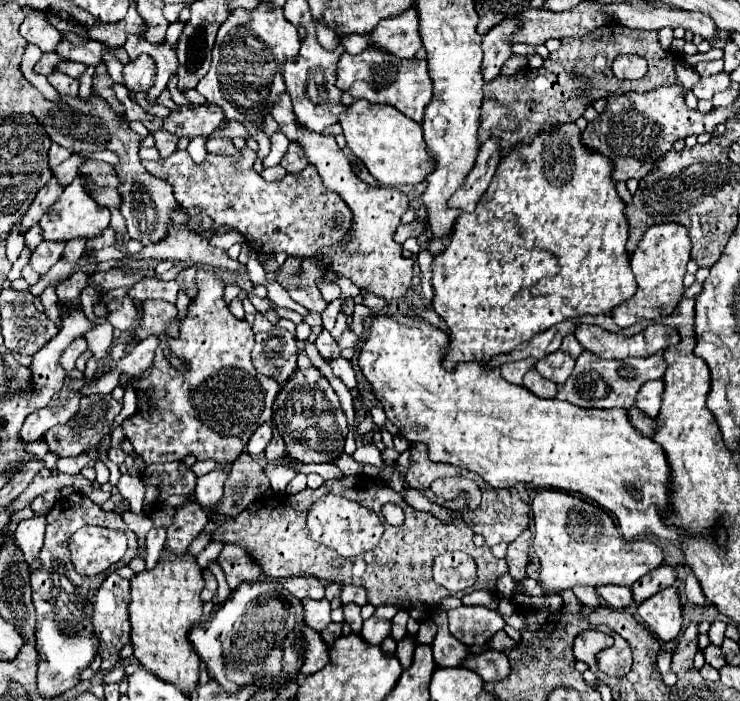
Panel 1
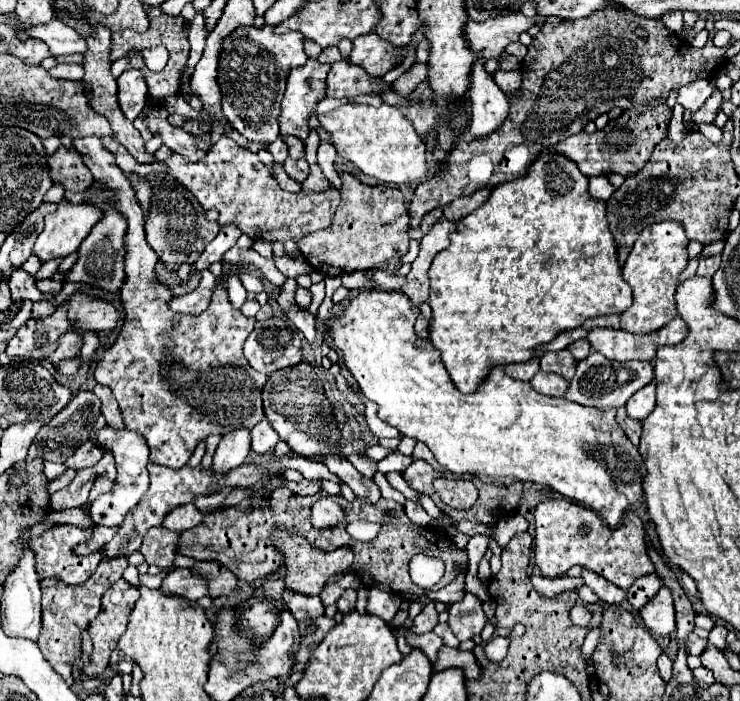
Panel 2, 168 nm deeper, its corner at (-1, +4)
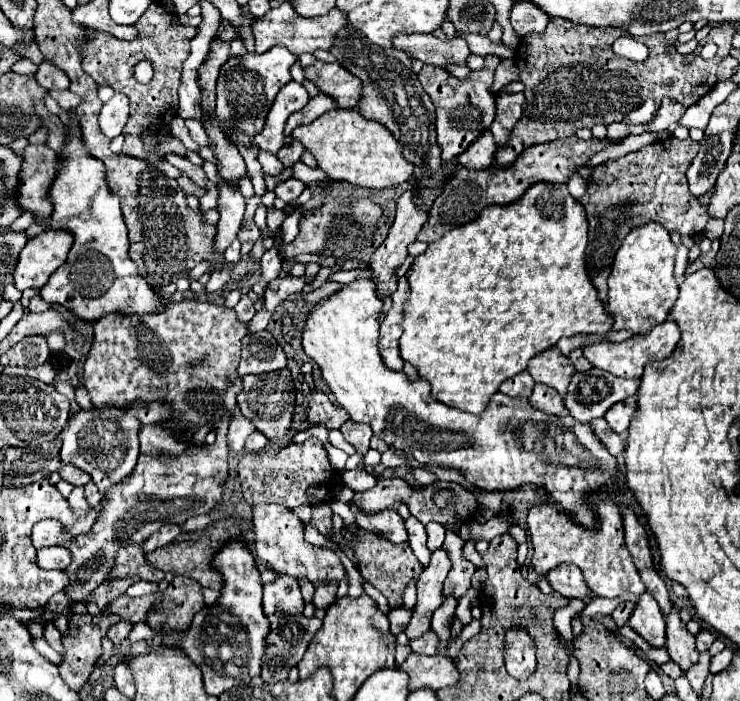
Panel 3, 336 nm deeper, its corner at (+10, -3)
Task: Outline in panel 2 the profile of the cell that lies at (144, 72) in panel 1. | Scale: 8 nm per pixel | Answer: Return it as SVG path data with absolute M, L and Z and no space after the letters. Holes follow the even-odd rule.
M130 68L118 76L118 102L124 116L130 122L134 122L140 116L146 104L146 96L148 96L146 80L136 68Z

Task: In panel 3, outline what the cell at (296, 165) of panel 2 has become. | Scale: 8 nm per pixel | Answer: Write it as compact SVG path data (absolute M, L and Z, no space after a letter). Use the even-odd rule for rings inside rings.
M291 177L291 179L287 179L287 181L283 181L283 183L279 183L279 185L275 187L275 195L277 195L281 201L289 203L289 201L295 201L295 199L303 193L303 189L305 189L305 185L303 185L299 179Z

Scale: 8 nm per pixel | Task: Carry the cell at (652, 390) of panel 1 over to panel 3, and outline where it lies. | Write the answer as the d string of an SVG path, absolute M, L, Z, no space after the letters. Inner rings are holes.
M635 397L633 399L625 399L625 403L617 403L617 407L611 407L607 413L605 413L605 421L609 423L609 427L615 431L615 433L625 433L627 427L629 427L629 421L635 413L637 405L635 405Z

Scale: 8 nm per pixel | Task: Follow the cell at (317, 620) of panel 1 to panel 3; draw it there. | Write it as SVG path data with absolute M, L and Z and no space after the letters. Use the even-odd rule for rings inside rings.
M277 575L273 583L267 583L263 589L263 611L267 615L275 611L283 613L301 613L303 597L297 585L297 579L289 579L289 575Z

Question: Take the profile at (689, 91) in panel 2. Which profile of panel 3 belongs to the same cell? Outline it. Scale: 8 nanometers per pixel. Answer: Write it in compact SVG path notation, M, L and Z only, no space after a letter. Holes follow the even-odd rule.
M665 97L663 103L661 103L661 107L659 107L659 111L657 111L657 115L655 115L655 119L647 125L647 131L653 133L653 135L659 133L659 131L665 131L673 123L677 123L683 113L685 113L685 107L681 103Z

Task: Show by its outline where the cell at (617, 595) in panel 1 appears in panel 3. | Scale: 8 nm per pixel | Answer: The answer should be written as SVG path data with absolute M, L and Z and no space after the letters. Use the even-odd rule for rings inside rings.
M567 563L557 565L553 571L547 573L545 579L549 581L549 585L557 593L561 593L565 597L575 597L575 599L587 601L589 595L591 595L589 587L587 587L587 583L583 579L581 569L577 565L573 565L573 563L569 563L569 565Z

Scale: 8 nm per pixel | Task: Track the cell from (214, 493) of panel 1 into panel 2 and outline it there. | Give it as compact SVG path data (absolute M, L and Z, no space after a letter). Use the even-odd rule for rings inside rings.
M236 430L226 434L214 454L214 474L226 476L228 470L244 464L246 456L250 454L250 432L248 430Z

